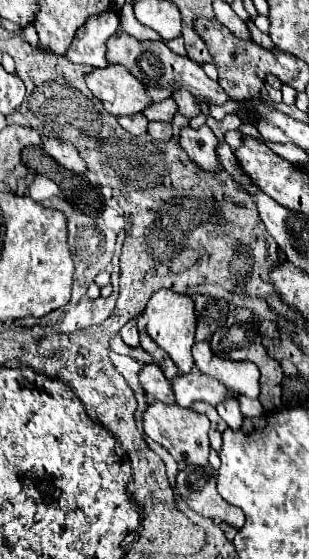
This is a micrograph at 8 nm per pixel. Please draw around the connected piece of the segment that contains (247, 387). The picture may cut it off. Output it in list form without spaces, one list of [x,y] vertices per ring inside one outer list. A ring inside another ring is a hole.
[[[198,342],[192,346],[196,368],[202,370],[202,374],[210,374],[210,378],[218,378],[228,390],[238,390],[238,394],[248,398],[260,396],[258,386],[258,368],[254,362],[232,362],[218,358],[212,354],[208,342]]]

